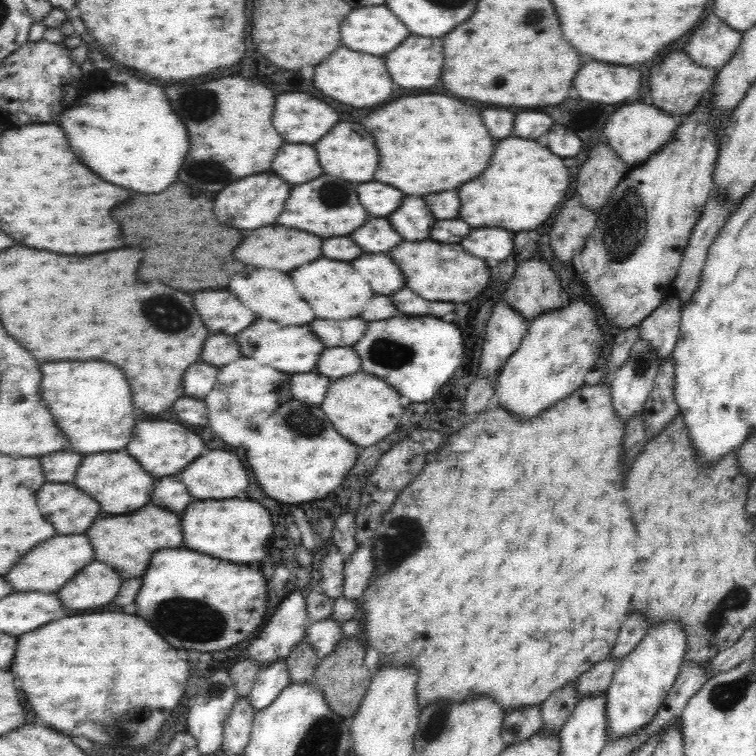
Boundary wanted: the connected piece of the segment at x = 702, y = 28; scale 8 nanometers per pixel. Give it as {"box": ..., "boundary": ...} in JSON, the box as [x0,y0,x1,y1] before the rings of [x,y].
{"box":[684,14,742,70],"boundary":[[[708,14],[688,36],[684,50],[696,64],[719,70],[728,63],[742,37],[740,31],[732,30],[718,16]]]}

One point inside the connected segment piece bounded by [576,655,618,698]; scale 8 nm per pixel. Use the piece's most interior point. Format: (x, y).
(595, 679)

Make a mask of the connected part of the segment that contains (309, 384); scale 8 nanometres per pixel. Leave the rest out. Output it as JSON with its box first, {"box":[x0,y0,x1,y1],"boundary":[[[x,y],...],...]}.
{"box":[289,370,332,406],"boundary":[[[314,370],[289,375],[291,398],[306,405],[319,406],[332,381]]]}

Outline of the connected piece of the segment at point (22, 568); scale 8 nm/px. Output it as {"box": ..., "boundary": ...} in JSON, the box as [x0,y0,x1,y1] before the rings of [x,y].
{"box":[4,536,92,592],"boundary":[[[54,536],[38,546],[34,546],[26,556],[22,556],[4,576],[16,592],[56,592],[66,580],[70,580],[78,570],[92,562],[92,546],[86,536]]]}

